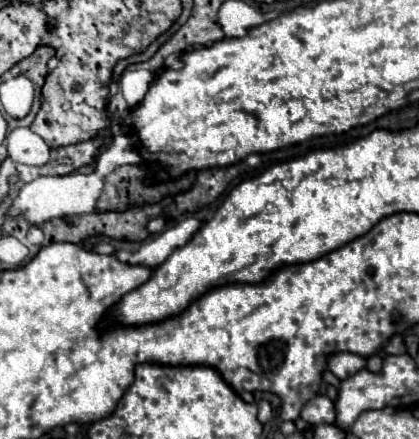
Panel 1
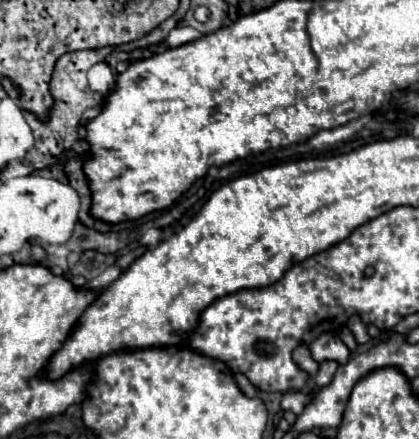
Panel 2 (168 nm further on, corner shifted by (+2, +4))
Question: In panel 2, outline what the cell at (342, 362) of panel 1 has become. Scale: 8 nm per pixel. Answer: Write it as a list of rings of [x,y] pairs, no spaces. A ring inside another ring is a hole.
[[[323,333],[319,335],[311,345],[311,357],[321,363],[321,361],[327,361],[327,359],[333,359],[337,363],[347,363],[349,359],[349,349],[345,347],[345,343],[335,335],[335,333]]]

